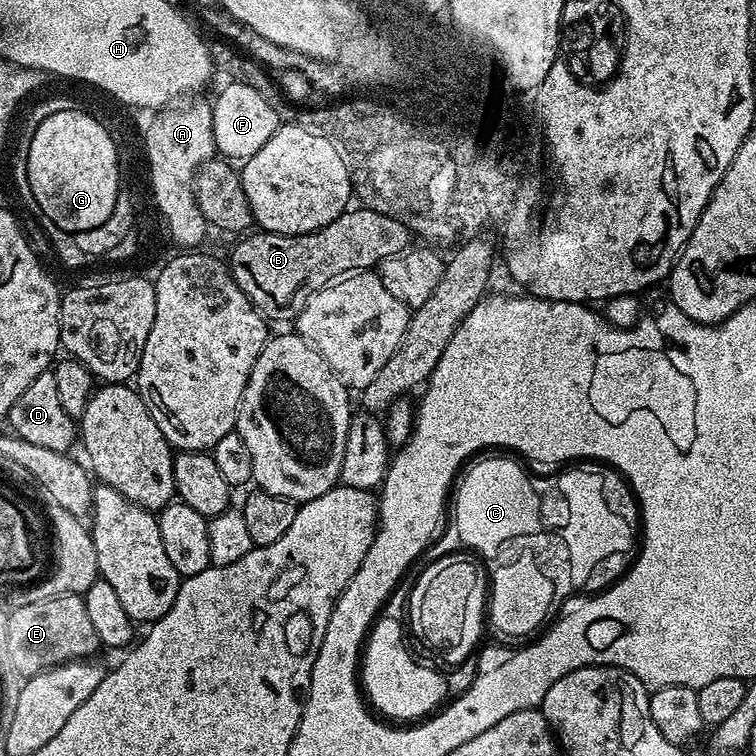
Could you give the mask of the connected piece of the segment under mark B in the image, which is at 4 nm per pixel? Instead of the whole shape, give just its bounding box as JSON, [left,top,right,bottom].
[226,206,414,321]

